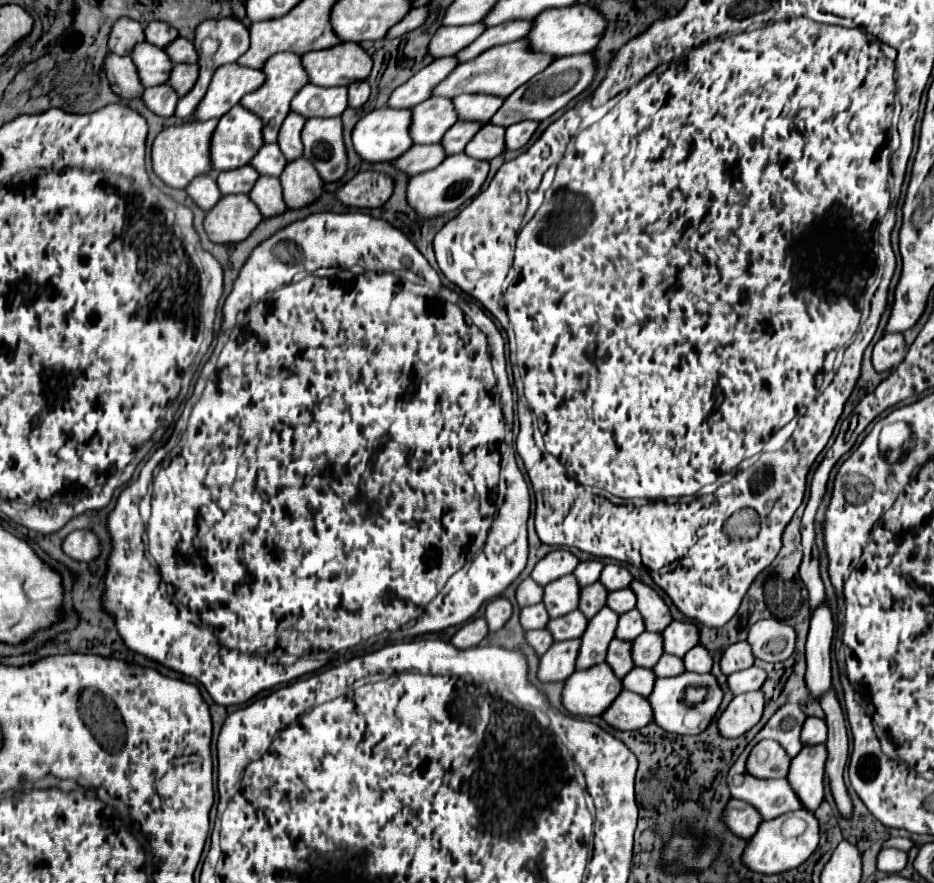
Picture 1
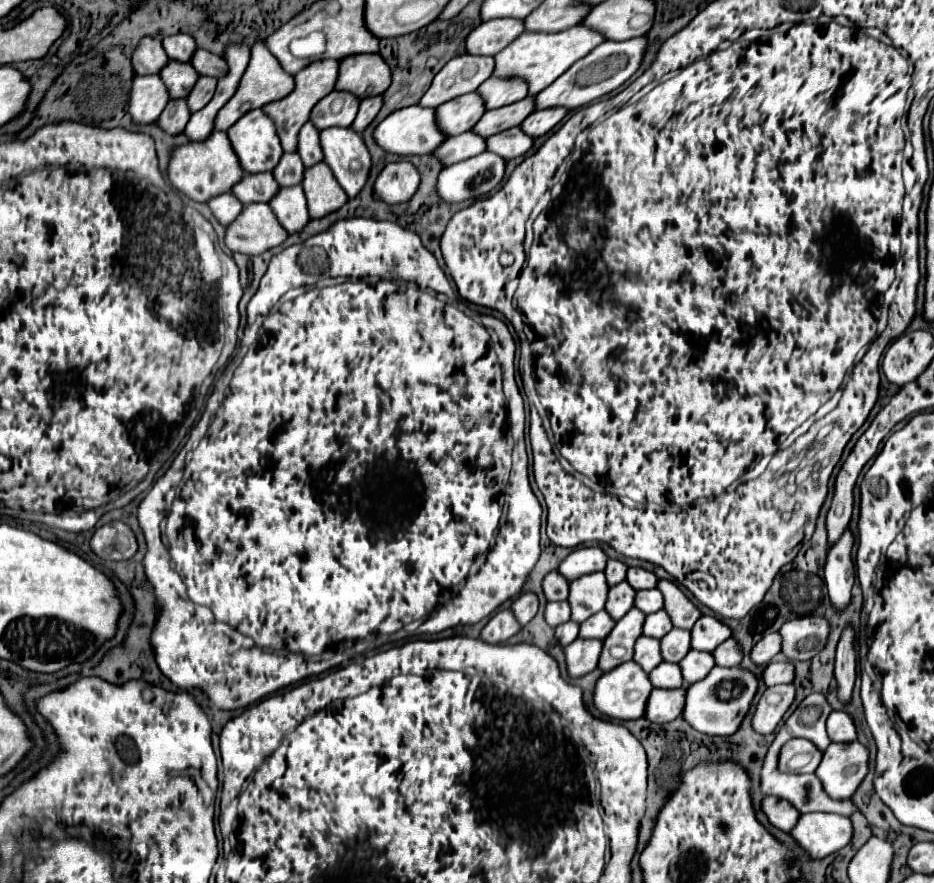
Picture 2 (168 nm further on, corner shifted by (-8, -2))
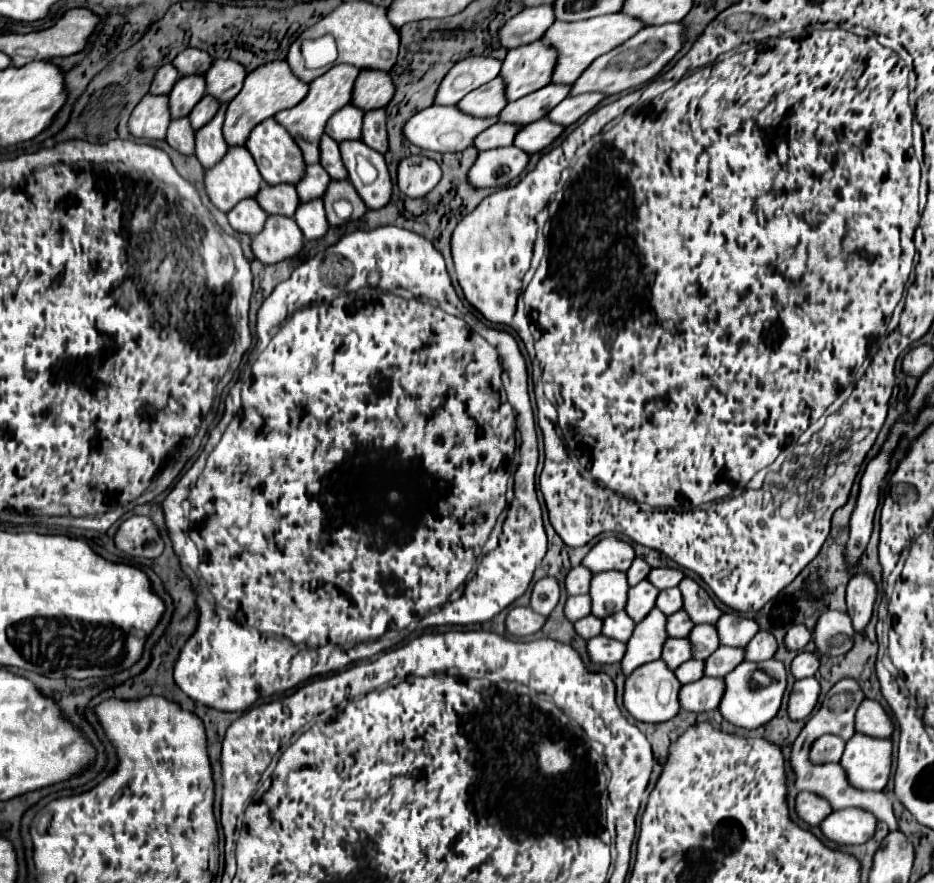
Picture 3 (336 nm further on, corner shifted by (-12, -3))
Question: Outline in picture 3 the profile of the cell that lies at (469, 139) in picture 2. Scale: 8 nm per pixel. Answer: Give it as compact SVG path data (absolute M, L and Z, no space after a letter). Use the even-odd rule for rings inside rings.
M494 124L490 126L488 130L482 130L472 146L478 150L478 152L484 152L484 150L492 150L492 148L500 148L500 146L510 146L512 140L514 140L514 134L520 130L520 126L516 124Z

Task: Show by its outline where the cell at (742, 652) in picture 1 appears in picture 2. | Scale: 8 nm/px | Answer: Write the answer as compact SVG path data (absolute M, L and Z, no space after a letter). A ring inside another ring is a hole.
M770 633L766 635L752 651L750 651L750 657L756 665L766 665L772 661L774 655L778 655L782 651L782 637L780 633Z

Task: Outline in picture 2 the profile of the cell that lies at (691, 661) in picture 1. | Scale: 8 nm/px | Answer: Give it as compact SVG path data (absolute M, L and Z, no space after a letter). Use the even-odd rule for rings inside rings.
M738 639L724 641L724 645L720 645L712 653L716 653L716 665L722 665L722 667L740 665L742 663L742 657L744 657L744 651L742 651L742 645L740 645Z

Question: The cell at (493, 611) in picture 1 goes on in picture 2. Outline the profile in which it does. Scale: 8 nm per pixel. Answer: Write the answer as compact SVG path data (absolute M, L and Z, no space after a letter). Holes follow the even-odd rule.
M522 593L514 599L512 603L512 611L516 613L516 619L526 625L534 619L534 615L538 613L538 595L536 593Z

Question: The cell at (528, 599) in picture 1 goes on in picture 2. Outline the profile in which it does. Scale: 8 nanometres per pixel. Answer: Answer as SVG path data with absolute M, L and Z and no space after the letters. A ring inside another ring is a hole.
M552 571L544 579L544 595L548 601L564 601L568 599L568 585L570 581L560 573Z

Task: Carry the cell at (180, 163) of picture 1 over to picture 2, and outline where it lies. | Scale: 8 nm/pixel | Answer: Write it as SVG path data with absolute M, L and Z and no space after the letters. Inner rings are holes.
M214 131L206 141L202 143L186 143L182 147L176 147L168 165L168 179L170 183L182 191L186 197L206 203L212 197L220 193L232 191L232 185L240 183L244 177L244 169L240 167L238 155L234 153L230 139L226 133Z

